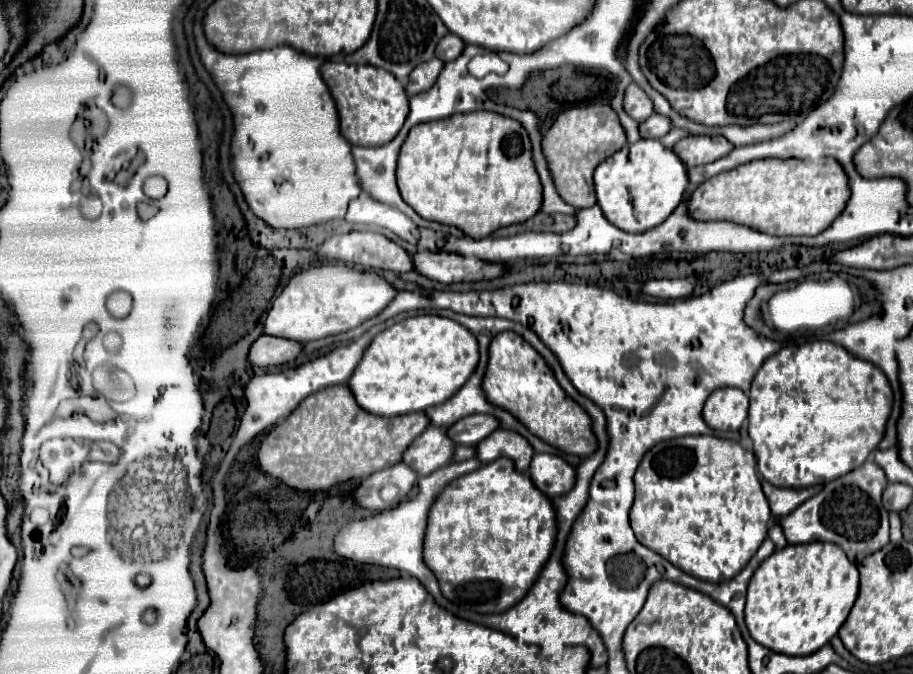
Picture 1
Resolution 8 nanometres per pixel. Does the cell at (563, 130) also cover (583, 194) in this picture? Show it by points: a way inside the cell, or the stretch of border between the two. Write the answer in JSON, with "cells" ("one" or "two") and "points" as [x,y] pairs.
{"cells":"one","points":[[574,162]]}

